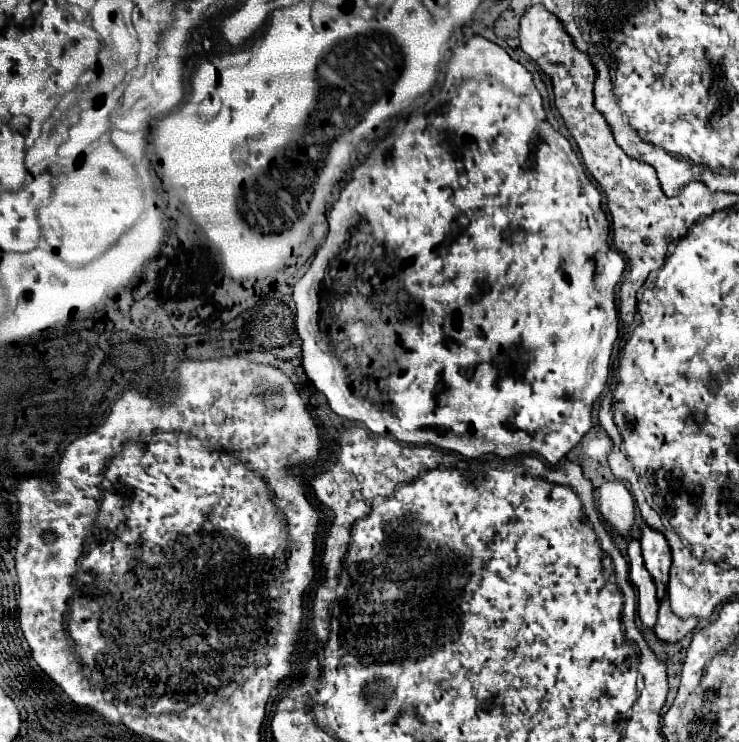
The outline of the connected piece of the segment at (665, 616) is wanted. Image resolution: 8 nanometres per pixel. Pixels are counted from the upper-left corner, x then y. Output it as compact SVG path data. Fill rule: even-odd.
M668 596L660 602L660 610L658 610L658 622L654 628L654 634L662 640L662 642L680 642L686 634L690 634L694 628L698 626L696 618L688 618L682 620L678 618L668 604Z

